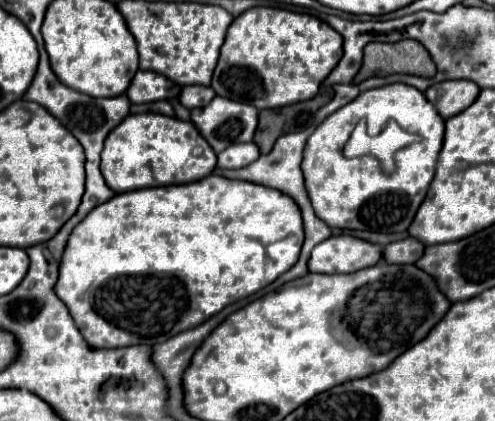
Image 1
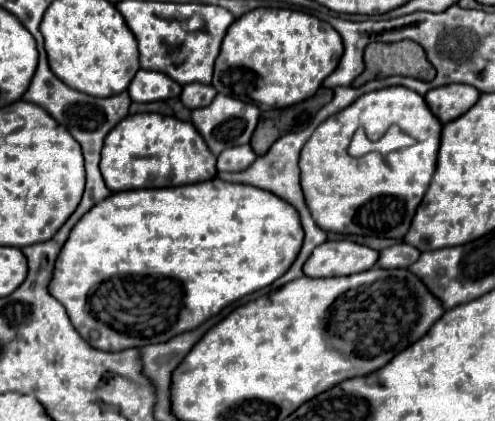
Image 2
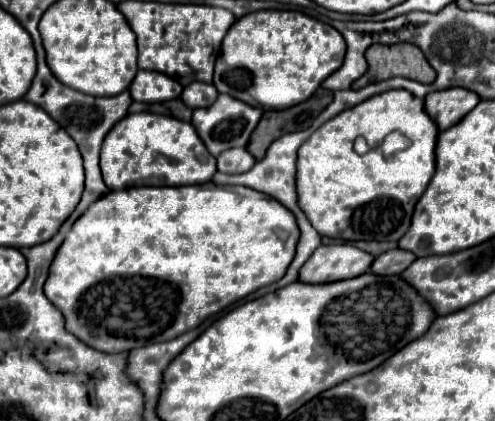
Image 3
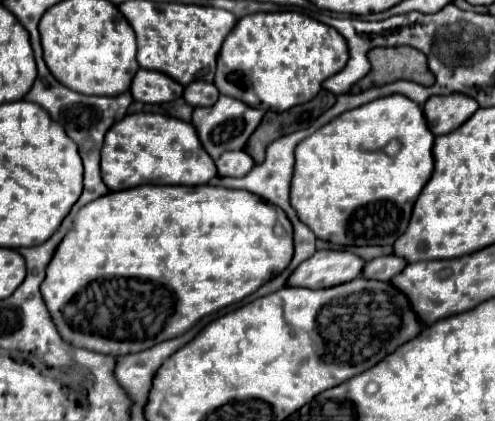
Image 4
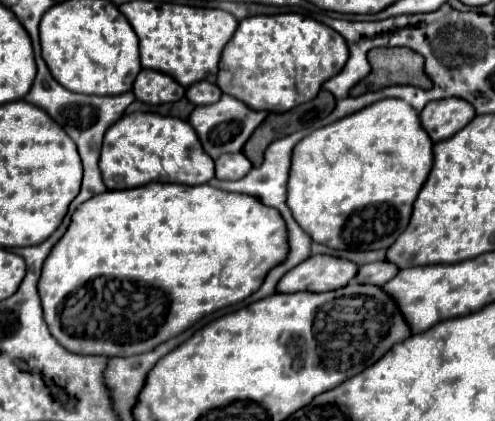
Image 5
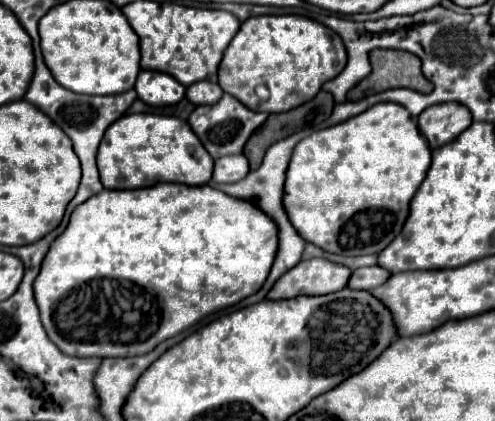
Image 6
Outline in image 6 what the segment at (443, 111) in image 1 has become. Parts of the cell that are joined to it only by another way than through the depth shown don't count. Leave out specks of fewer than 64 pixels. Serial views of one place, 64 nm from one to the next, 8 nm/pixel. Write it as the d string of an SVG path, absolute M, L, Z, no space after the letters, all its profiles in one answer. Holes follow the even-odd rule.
M438 104L418 116L418 130L426 136L432 150L456 140L470 124L472 118L460 104Z

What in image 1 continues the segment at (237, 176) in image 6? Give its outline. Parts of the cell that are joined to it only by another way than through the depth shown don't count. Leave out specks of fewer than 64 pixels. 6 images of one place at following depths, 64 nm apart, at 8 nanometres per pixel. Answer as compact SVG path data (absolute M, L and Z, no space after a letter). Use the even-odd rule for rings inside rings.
M254 142L248 144L232 144L224 152L218 154L218 168L220 170L236 170L252 164L260 156L258 146Z

